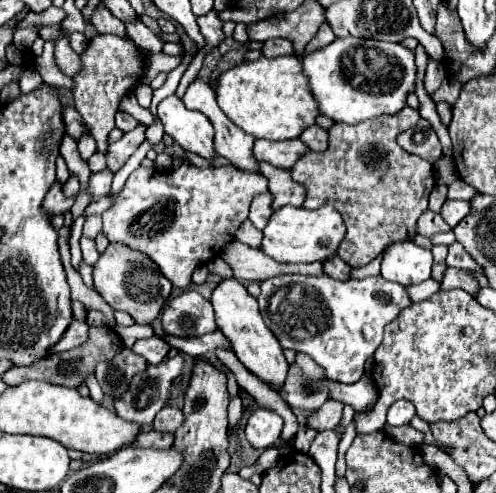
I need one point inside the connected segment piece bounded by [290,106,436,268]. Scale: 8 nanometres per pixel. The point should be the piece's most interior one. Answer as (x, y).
(380, 190)

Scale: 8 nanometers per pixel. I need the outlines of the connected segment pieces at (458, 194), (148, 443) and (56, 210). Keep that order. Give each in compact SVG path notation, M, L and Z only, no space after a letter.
M456 180L456 182L452 182L450 186L448 186L448 198L450 200L470 200L474 194L478 194L472 186L468 186L464 180Z
M150 430L150 432L138 434L138 438L132 446L134 448L170 448L172 442L174 442L174 434Z
M58 182L50 188L50 192L44 198L44 210L50 212L50 214L64 214L72 204L74 204L74 200L66 198L62 194L62 188L60 188Z

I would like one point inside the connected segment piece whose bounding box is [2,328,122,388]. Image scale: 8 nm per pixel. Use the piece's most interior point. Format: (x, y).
(69, 369)

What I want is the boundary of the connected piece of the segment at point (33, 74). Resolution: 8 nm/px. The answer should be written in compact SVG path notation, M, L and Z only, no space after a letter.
M26 70L24 74L22 74L22 78L20 78L20 92L22 94L28 94L28 92L32 92L34 88L38 88L42 84L42 78L40 78L40 74L38 74L38 70Z

